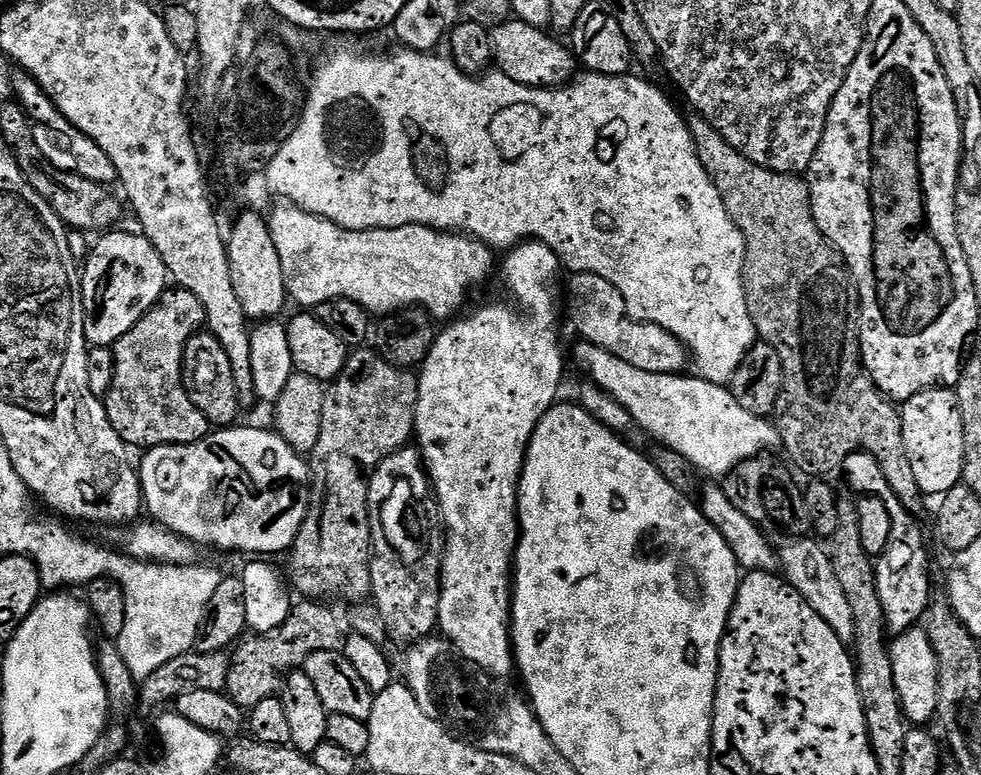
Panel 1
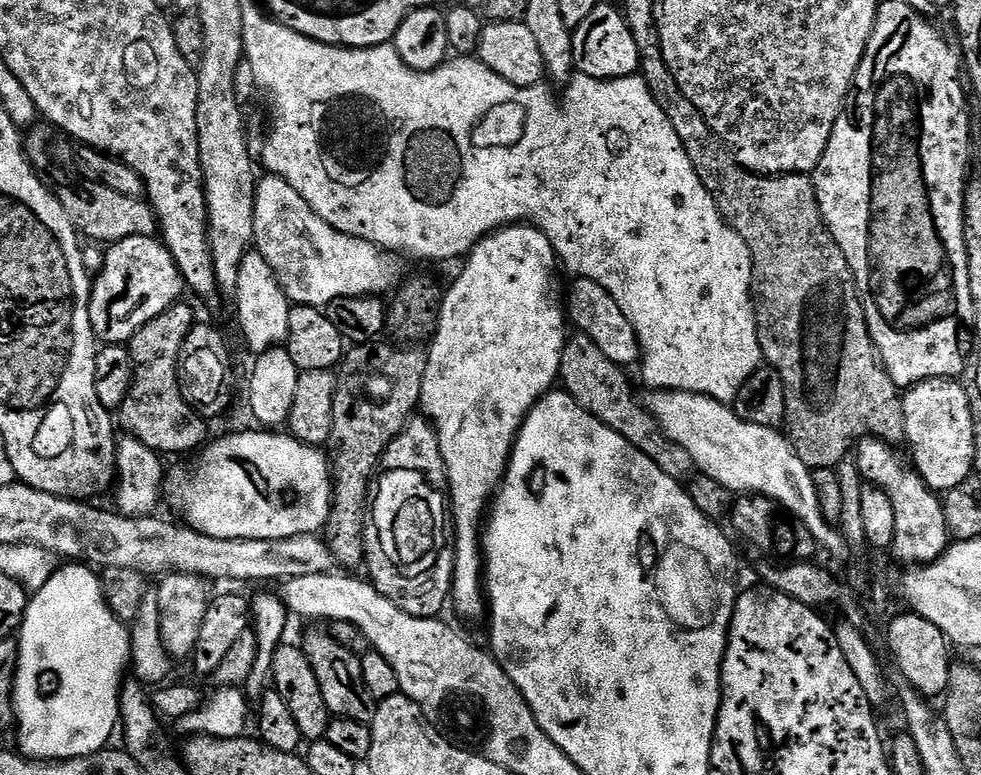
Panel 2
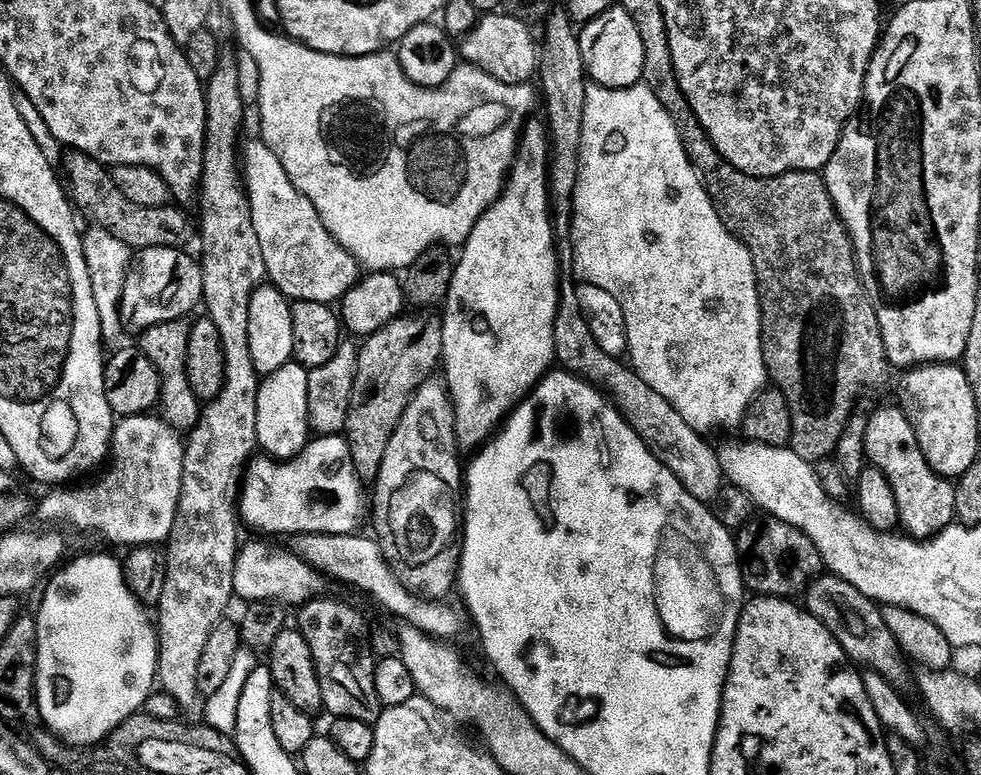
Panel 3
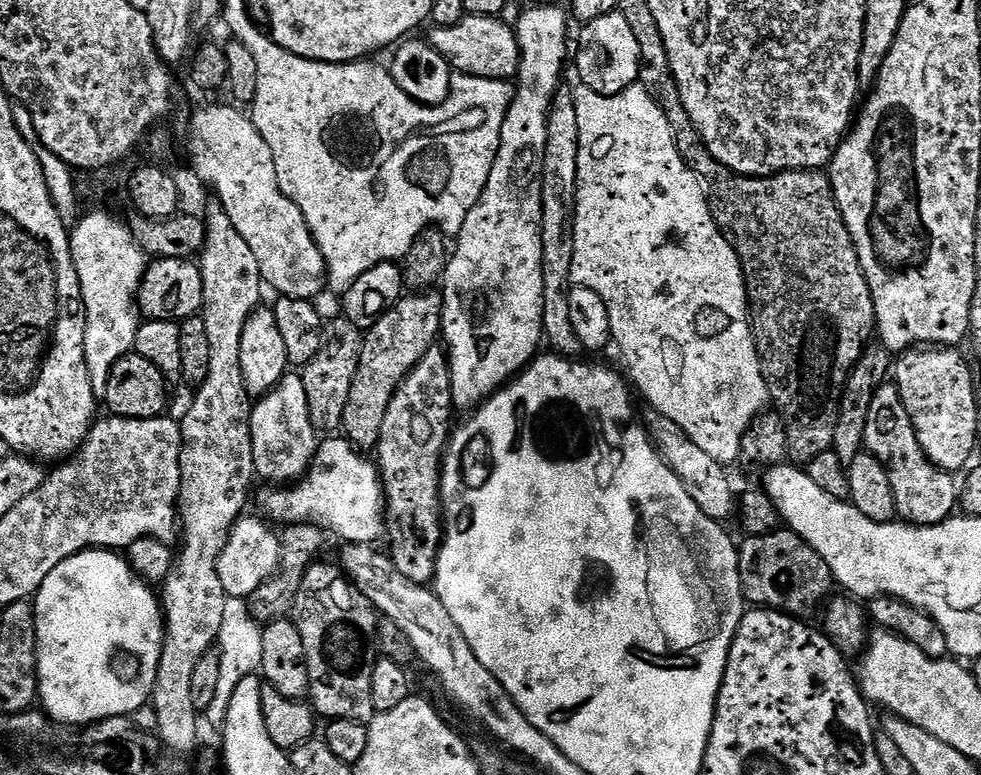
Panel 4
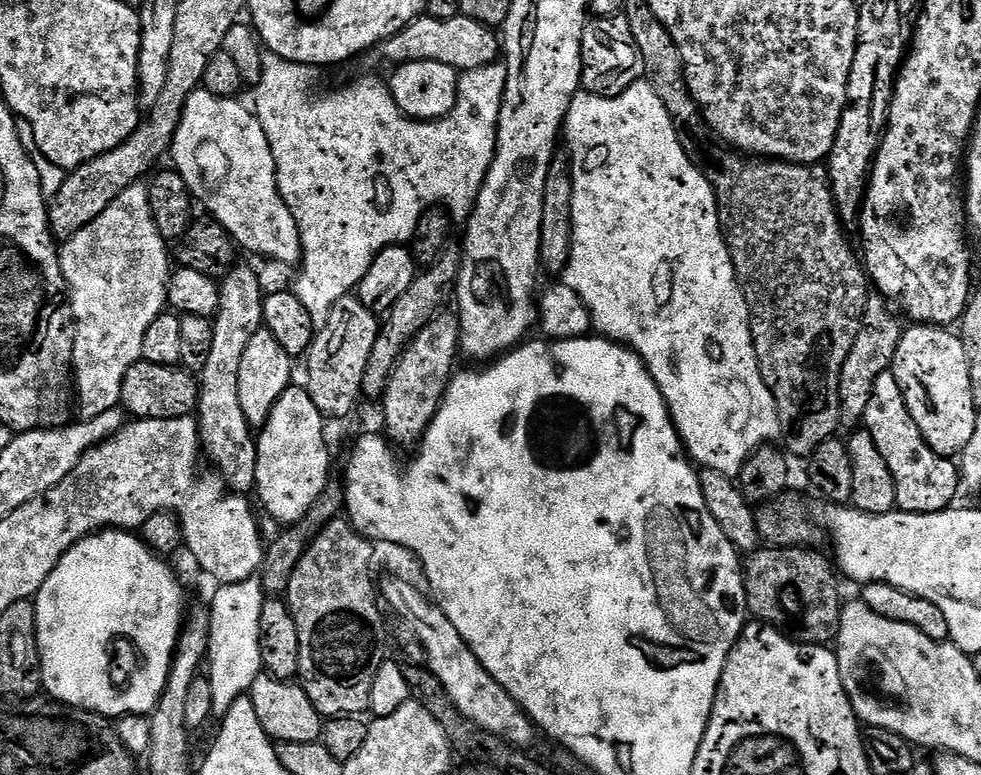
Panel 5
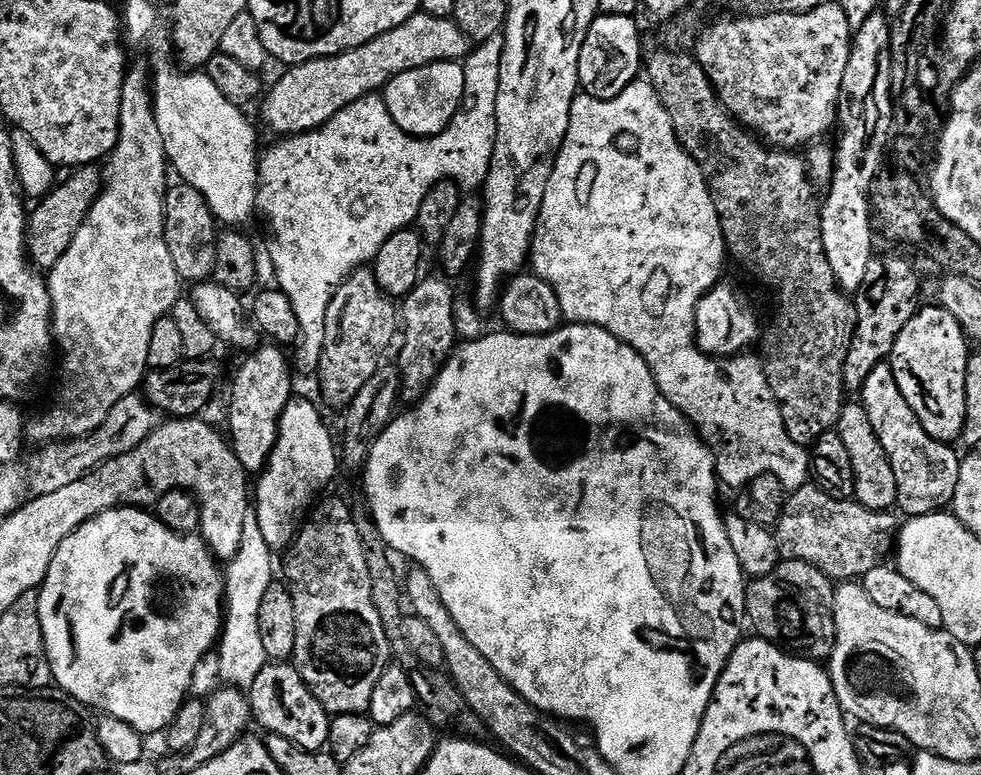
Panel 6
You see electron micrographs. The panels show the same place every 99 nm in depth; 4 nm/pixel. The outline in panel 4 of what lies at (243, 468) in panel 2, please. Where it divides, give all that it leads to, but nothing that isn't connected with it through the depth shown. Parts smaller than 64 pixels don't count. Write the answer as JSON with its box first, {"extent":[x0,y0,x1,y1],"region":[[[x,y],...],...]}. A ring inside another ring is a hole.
{"extent":[264,438,386,545],"region":[[[328,438],[328,440],[319,445],[316,450],[316,457],[312,459],[312,467],[300,477],[299,480],[295,481],[291,486],[276,486],[271,490],[273,492],[268,492],[264,496],[264,508],[268,511],[267,519],[269,521],[277,520],[280,526],[287,526],[289,524],[319,524],[321,528],[327,530],[329,533],[332,532],[336,536],[341,536],[341,541],[344,544],[371,544],[375,545],[377,543],[376,539],[383,537],[386,532],[386,501],[384,499],[384,489],[380,482],[380,473],[378,471],[377,465],[373,463],[371,459],[367,460],[367,455],[361,454],[357,449],[351,444],[346,438]]]}

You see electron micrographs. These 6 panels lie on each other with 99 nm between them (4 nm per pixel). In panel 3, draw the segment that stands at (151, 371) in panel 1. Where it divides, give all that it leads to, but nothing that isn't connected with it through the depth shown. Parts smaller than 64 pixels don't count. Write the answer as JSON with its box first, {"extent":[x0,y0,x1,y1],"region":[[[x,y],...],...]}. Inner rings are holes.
{"extent":[138,319,202,434],"region":[[[187,319],[171,320],[147,328],[138,336],[139,349],[144,352],[160,375],[158,416],[180,434],[187,434],[196,427],[202,411],[201,401],[196,399],[194,390],[190,390],[190,378],[186,374],[186,350],[190,346],[191,329],[192,325]]]}

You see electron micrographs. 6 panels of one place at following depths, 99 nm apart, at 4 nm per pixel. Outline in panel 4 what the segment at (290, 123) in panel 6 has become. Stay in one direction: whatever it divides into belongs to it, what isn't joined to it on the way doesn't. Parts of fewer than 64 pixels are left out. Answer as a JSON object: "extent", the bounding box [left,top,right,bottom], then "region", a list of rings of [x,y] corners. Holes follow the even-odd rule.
{"extent":[426,14,520,81],"region":[[[468,14],[465,15],[462,22],[458,22],[454,26],[433,27],[431,31],[432,33],[427,33],[426,36],[428,43],[432,45],[434,50],[438,50],[438,54],[442,54],[442,58],[446,58],[446,62],[452,68],[453,73],[473,76],[474,78],[486,78],[487,80],[511,81],[520,71],[520,47],[518,46],[515,27],[509,21],[507,24],[504,18],[499,15],[478,16]]]}

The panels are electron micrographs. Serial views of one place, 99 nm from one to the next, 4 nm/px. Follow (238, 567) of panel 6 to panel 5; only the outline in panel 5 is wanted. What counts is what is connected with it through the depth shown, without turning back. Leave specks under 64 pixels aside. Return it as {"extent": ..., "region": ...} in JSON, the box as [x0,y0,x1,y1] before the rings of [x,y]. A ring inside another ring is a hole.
{"extent":[206,577,266,717],"region":[[[259,577],[244,579],[233,584],[220,584],[210,603],[210,634],[208,635],[208,655],[206,675],[210,690],[214,694],[213,713],[224,717],[238,702],[238,698],[249,695],[254,682],[262,674],[262,646],[260,645],[260,619],[266,599],[264,587]]]}

